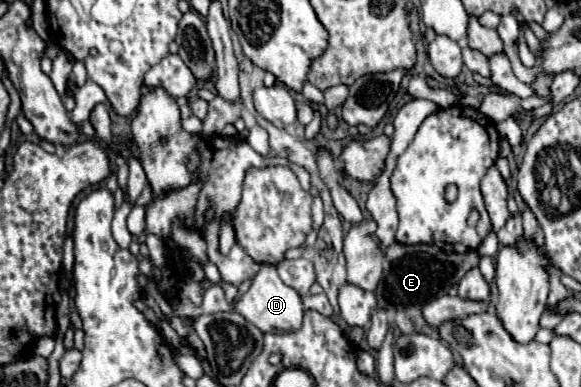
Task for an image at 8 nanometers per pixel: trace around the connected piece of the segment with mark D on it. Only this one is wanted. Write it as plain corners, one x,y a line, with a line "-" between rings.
261,265
259,273
251,281
251,287
235,305
235,311
241,313
249,323
259,327
263,333
293,331
293,329
299,329
301,321
303,321
301,295
293,287
289,287
281,281
281,277
277,275
273,265

